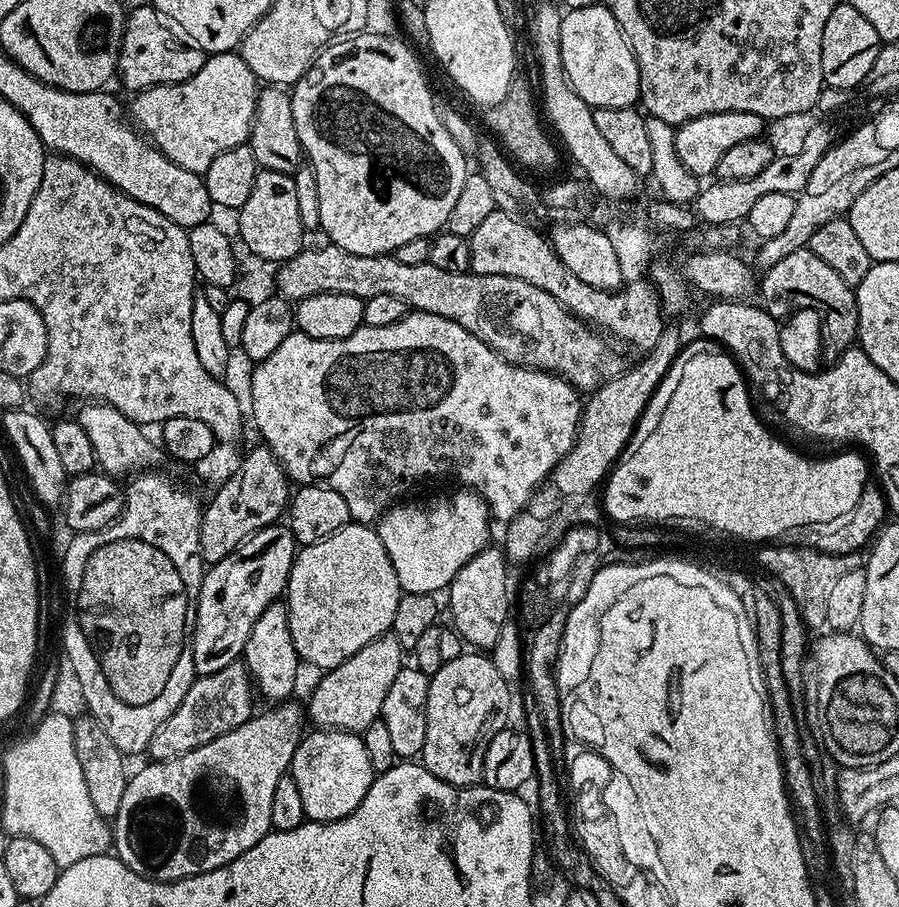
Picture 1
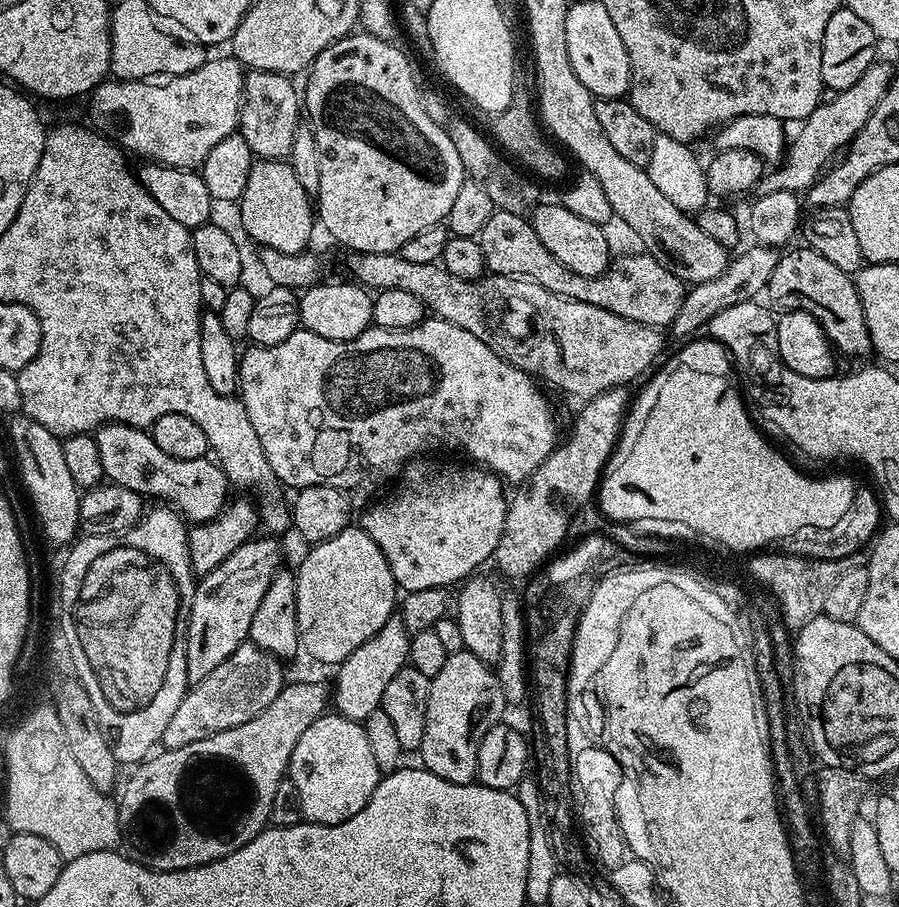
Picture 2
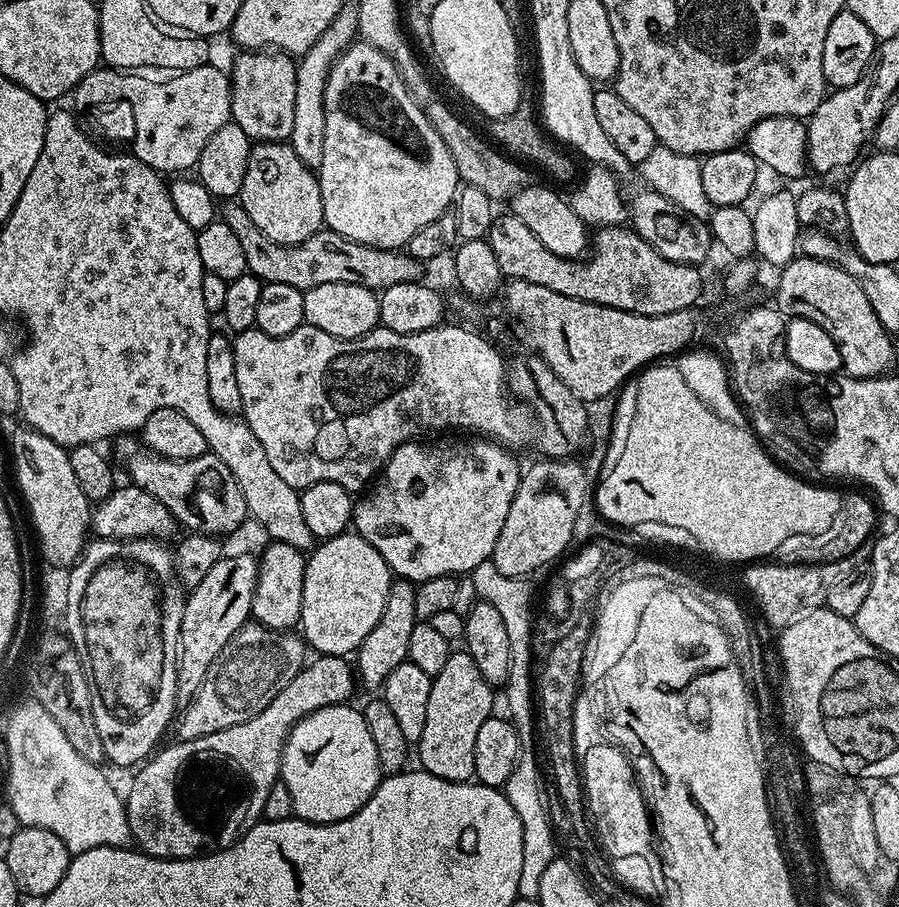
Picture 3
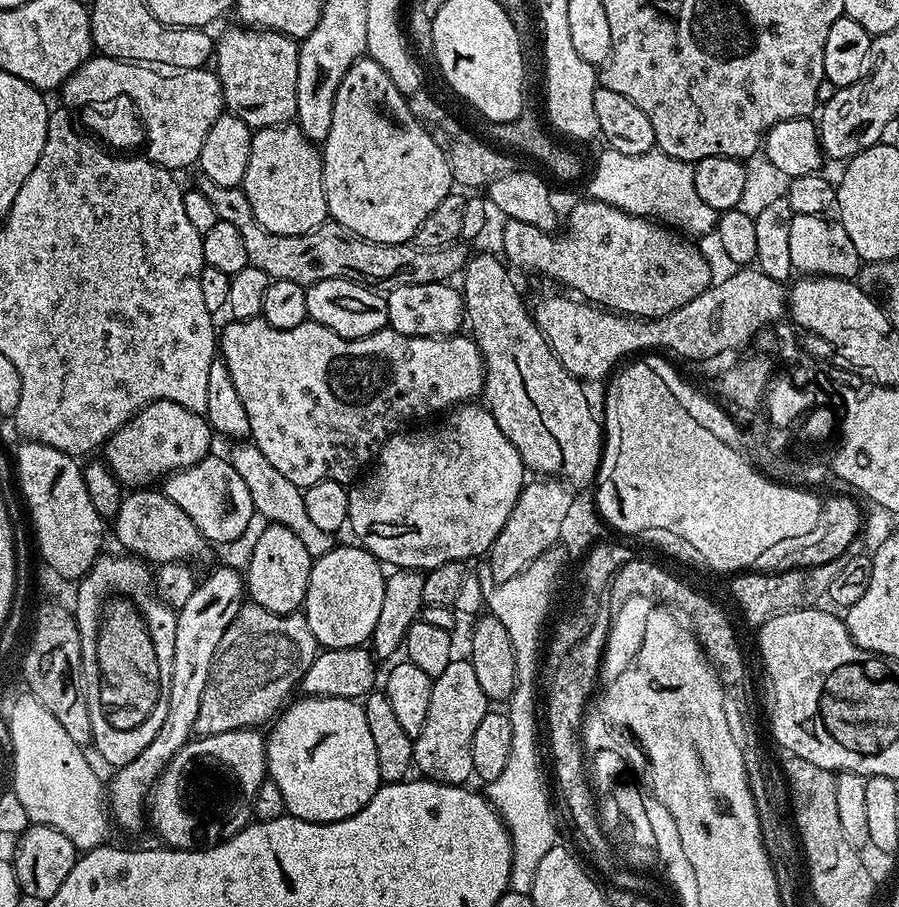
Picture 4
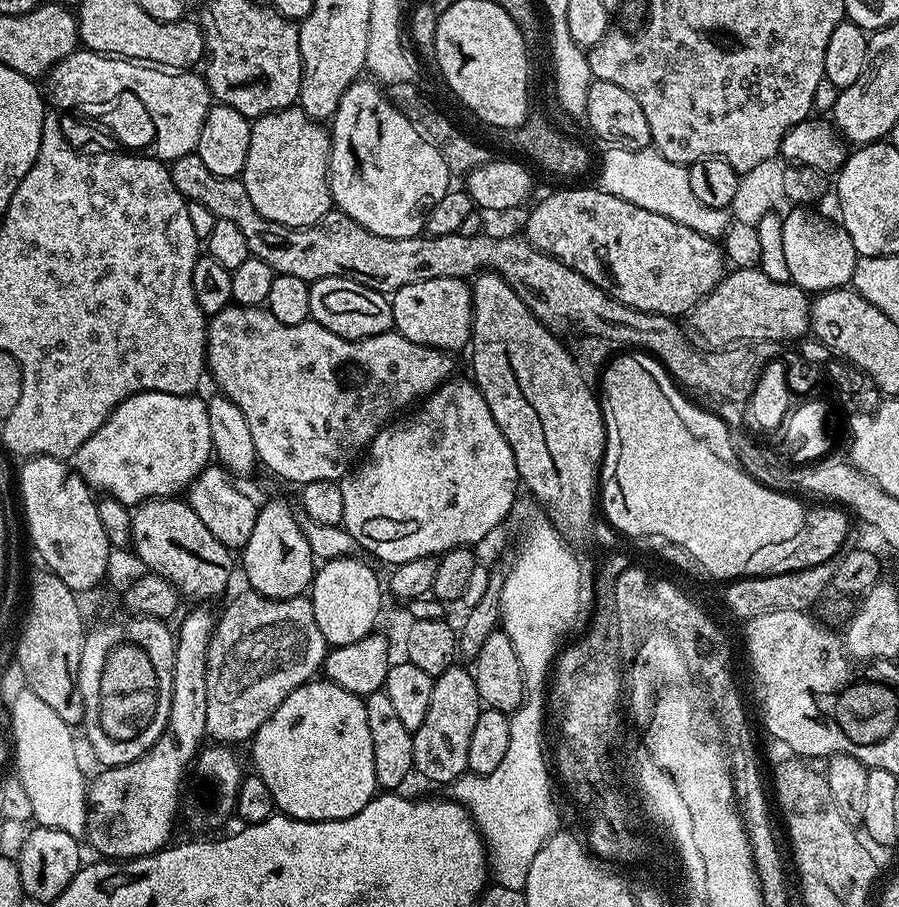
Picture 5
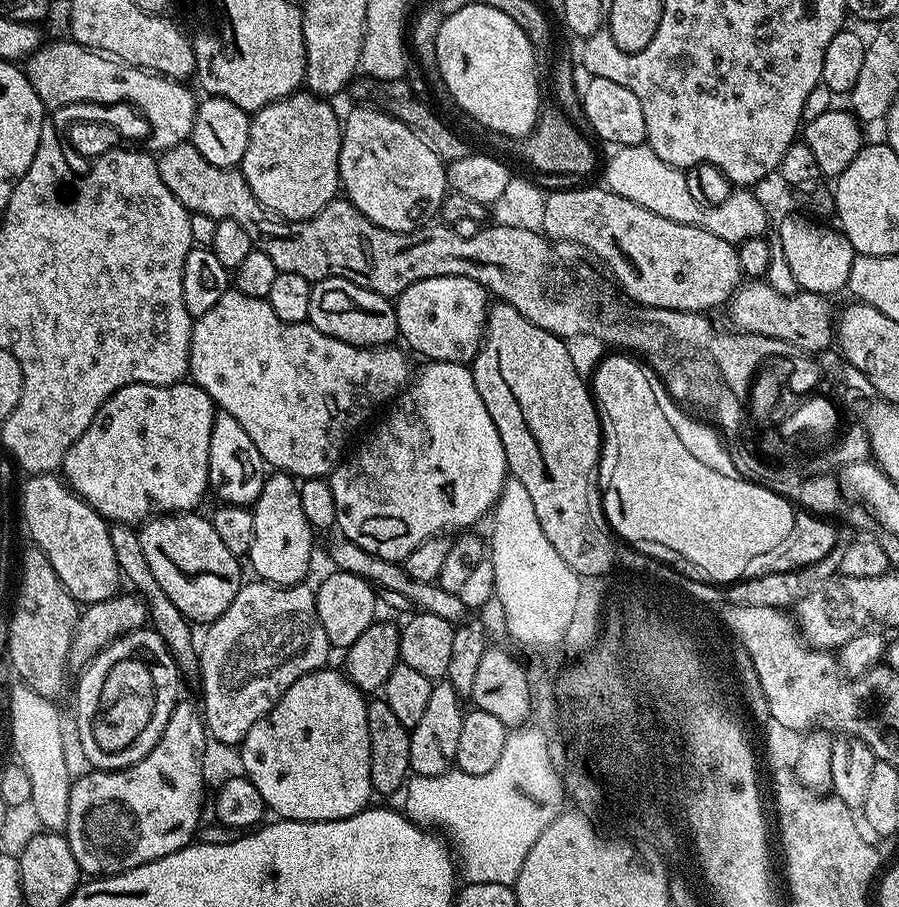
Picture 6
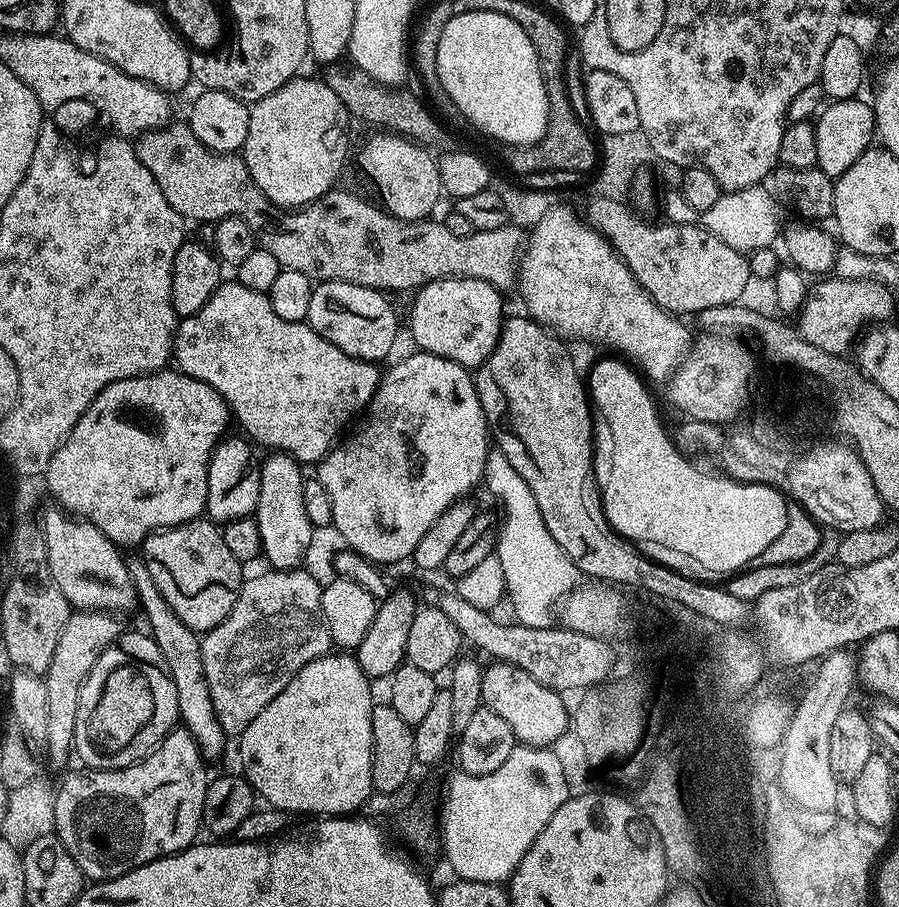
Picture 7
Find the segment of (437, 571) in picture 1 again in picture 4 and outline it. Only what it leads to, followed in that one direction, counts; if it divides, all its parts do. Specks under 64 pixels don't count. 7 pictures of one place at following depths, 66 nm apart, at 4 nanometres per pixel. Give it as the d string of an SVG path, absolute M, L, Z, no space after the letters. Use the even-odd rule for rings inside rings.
M476 402L461 404L451 409L441 420L444 421L437 428L420 428L424 426L416 426L413 427L416 428L413 432L404 432L408 430L393 432L388 437L388 441L382 445L380 451L377 452L375 464L371 471L359 482L353 483L348 488L347 527L349 529L352 528L353 534L360 539L357 541L359 541L367 552L371 552L377 560L383 562L385 565L392 564L388 566L391 566L393 569L414 568L417 570L427 570L442 566L446 562L454 562L455 560L468 562L471 556L483 557L488 552L494 540L498 538L499 531L506 524L507 519L510 518L511 510L516 504L516 499L519 498L519 494L526 483L526 476L524 476L526 475L526 469L522 458L518 454L518 450L514 450L514 446L508 441L506 434L502 434L502 430L498 430L498 422L494 422L494 418L488 413L487 407L481 406Z

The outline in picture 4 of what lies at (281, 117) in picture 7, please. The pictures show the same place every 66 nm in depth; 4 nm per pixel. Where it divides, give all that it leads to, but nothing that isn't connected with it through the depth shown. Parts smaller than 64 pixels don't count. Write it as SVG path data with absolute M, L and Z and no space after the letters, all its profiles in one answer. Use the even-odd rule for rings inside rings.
M295 123L279 124L276 128L257 128L253 131L250 142L250 162L246 162L242 187L250 202L250 210L254 210L254 218L258 218L258 222L263 228L270 230L270 234L301 236L312 232L319 224L329 219L321 149L307 140Z

